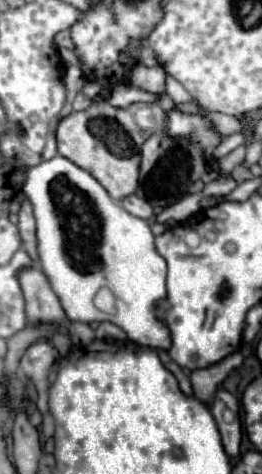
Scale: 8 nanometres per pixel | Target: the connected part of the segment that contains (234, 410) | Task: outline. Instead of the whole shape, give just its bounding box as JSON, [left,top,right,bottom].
[212,389,242,457]

